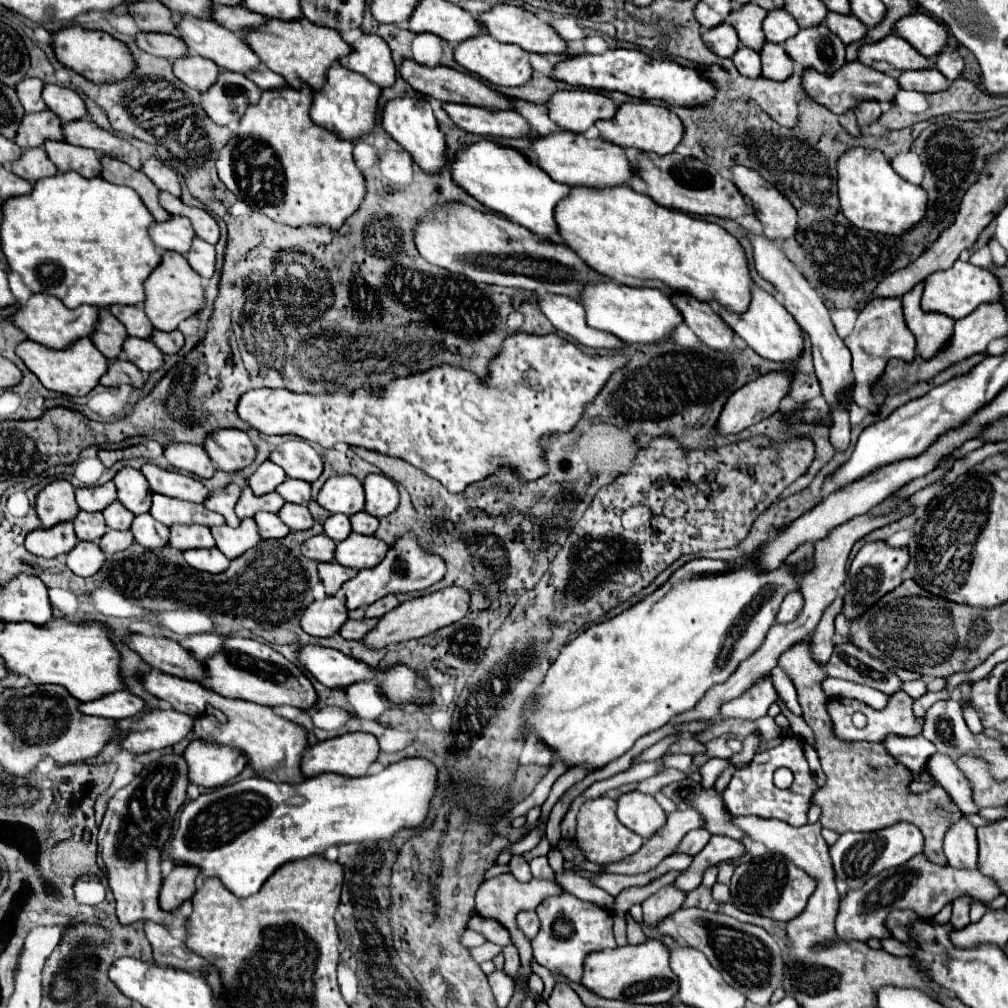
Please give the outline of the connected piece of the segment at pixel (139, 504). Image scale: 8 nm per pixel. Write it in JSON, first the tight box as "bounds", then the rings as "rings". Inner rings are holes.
{"bounds":[115,467,151,515],"rings":[[[123,467],[117,475],[115,475],[115,485],[117,485],[117,493],[119,493],[119,501],[135,515],[147,513],[151,509],[151,487],[147,483],[147,479],[143,477],[141,471],[131,469],[131,467]]]}

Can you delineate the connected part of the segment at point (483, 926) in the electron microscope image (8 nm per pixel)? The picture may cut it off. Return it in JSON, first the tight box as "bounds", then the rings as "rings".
{"bounds":[469,915,511,947],"rings":[[[473,915],[473,919],[469,921],[469,929],[481,933],[487,937],[487,941],[499,945],[499,947],[505,947],[505,943],[511,943],[509,939],[509,933],[505,931],[505,927],[501,927],[497,923],[497,919],[489,919],[489,917],[481,917],[481,915]]]}

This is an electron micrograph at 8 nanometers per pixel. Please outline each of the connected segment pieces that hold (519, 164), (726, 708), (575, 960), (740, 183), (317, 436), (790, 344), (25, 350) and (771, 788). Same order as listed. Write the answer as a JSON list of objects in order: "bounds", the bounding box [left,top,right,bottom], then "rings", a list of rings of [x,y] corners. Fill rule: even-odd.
[{"bounds":[449,139,569,241],"rings":[[[481,139],[477,143],[471,143],[469,147],[459,149],[455,153],[449,171],[451,171],[451,179],[471,197],[483,203],[489,211],[501,213],[513,219],[515,223],[527,227],[529,231],[537,235],[545,235],[545,239],[559,241],[553,209],[563,197],[569,195],[569,187],[551,181],[541,171],[541,167],[525,159],[523,153],[511,147],[501,147],[489,139]]]},{"bounds":[721,679,777,721],"rings":[[[771,679],[755,681],[741,697],[733,699],[721,707],[721,715],[725,717],[741,717],[757,721],[759,717],[767,715],[767,709],[777,701],[777,691]]]},{"bounds":[531,891,617,983],"rings":[[[563,891],[563,895],[559,897],[545,899],[545,903],[537,907],[537,915],[541,919],[541,931],[531,939],[535,961],[553,973],[563,973],[575,983],[581,981],[585,955],[617,947],[613,937],[611,913],[603,907],[597,907],[595,903],[581,901],[567,891]]]},{"bounds":[731,165,797,239],"rings":[[[735,165],[731,169],[731,181],[741,191],[745,201],[755,209],[755,217],[763,225],[763,233],[769,239],[789,239],[797,231],[797,211],[789,207],[789,201],[753,169]]]},{"bounds":[237,333,627,493],"rings":[[[549,333],[509,335],[487,367],[487,375],[479,377],[457,365],[441,363],[375,391],[365,385],[355,391],[337,389],[333,393],[291,393],[287,389],[253,389],[241,397],[237,411],[251,427],[263,435],[297,435],[305,441],[319,443],[325,449],[337,443],[357,445],[387,457],[397,457],[421,469],[429,477],[441,481],[451,493],[463,493],[467,485],[493,475],[499,467],[511,467],[521,483],[541,479],[549,473],[545,447],[541,439],[553,433],[569,433],[597,393],[607,385],[609,377],[627,365],[625,355],[587,355],[571,341]]]},{"bounds":[717,285,803,361],"rings":[[[753,285],[751,287],[751,305],[745,313],[731,313],[723,307],[717,307],[719,317],[761,357],[771,361],[795,361],[803,351],[803,333],[797,323],[791,319],[789,311],[767,291]]]},{"bounds":[17,339,109,397],"rings":[[[81,339],[81,343],[75,343],[69,351],[49,351],[47,347],[41,347],[35,341],[23,341],[17,347],[17,355],[23,359],[27,369],[39,377],[45,389],[69,397],[85,397],[91,389],[95,389],[95,385],[107,373],[109,367],[109,361],[89,339]]]},{"bounds":[723,735,817,827],"rings":[[[787,735],[783,737],[781,745],[753,757],[749,767],[735,771],[733,779],[723,791],[723,801],[731,815],[757,815],[761,819],[779,819],[793,827],[801,827],[807,823],[807,811],[815,791],[817,791],[817,783],[813,779],[813,773],[809,771],[809,765],[803,753],[803,743],[795,735]],[[779,767],[787,767],[795,775],[795,781],[787,791],[781,791],[773,785],[773,773]]]}]

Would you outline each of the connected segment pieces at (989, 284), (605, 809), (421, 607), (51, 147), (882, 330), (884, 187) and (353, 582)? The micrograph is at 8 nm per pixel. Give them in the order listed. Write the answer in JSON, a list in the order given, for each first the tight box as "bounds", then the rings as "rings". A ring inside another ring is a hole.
[{"bounds":[921,261,1001,319],"rings":[[[957,261],[953,263],[949,269],[945,271],[937,271],[931,273],[925,281],[923,281],[923,299],[921,299],[921,309],[925,313],[943,313],[949,315],[951,319],[961,319],[967,317],[975,307],[979,307],[981,303],[993,303],[1001,299],[1001,287],[997,277],[981,267],[975,267],[967,261]]]},{"bounds":[575,795,643,865],"rings":[[[605,795],[585,801],[581,805],[581,809],[579,809],[575,843],[577,843],[577,849],[585,855],[585,859],[591,861],[591,863],[597,863],[597,865],[613,863],[617,859],[633,855],[643,845],[643,837],[641,835],[637,835],[637,833],[629,831],[625,825],[617,823],[615,809],[617,809],[617,803],[613,799],[609,799],[609,797],[605,797]]]},{"bounds":[361,587,469,649],"rings":[[[447,587],[441,591],[435,591],[431,595],[423,595],[411,601],[405,601],[403,605],[399,605],[397,609],[389,611],[387,615],[383,615],[379,619],[379,623],[365,635],[365,639],[361,641],[367,649],[383,649],[391,643],[401,643],[401,641],[409,641],[409,639],[419,639],[423,635],[429,635],[441,627],[453,625],[459,619],[465,617],[469,609],[469,593],[461,587]]]},{"bounds":[43,141,101,179],"rings":[[[47,141],[43,145],[49,159],[57,165],[59,171],[75,171],[85,179],[101,177],[101,155],[93,149],[73,147],[65,141]]]},{"bounds":[845,299,915,415],"rings":[[[873,299],[865,305],[863,311],[857,315],[855,329],[849,337],[845,337],[845,345],[853,355],[853,375],[855,375],[855,389],[853,401],[867,409],[869,413],[877,415],[881,409],[881,401],[873,395],[873,387],[879,383],[885,365],[889,359],[901,359],[911,363],[915,359],[915,339],[913,333],[907,329],[903,319],[901,299]]]},{"bounds":[837,147,927,237],"rings":[[[853,147],[837,163],[837,187],[843,215],[859,229],[901,237],[927,213],[927,191],[901,179],[881,151]]]},{"bounds":[343,533,445,609],"rings":[[[407,533],[401,537],[387,553],[387,557],[373,569],[359,571],[357,577],[349,579],[343,583],[343,593],[347,597],[347,609],[357,609],[357,607],[367,607],[375,603],[377,599],[385,595],[397,595],[397,593],[413,593],[413,591],[423,591],[431,587],[433,583],[441,581],[445,575],[445,563],[437,555],[427,555],[419,547],[417,539],[413,533]]]}]

